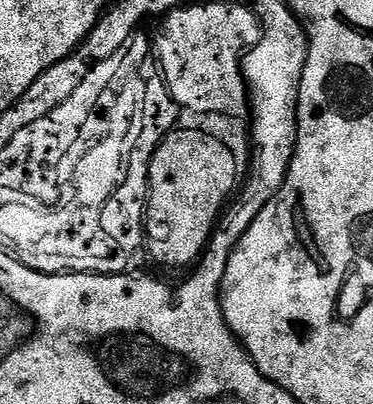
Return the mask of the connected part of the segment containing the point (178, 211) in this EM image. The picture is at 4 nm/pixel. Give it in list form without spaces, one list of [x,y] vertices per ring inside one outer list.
[[[174,129],[158,144],[150,162],[150,189],[147,191],[144,220],[149,258],[151,255],[158,264],[166,267],[193,266],[209,246],[210,236],[237,187],[234,180],[234,161],[218,141],[200,133],[182,133],[179,129]]]

